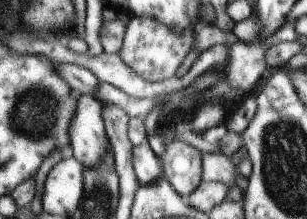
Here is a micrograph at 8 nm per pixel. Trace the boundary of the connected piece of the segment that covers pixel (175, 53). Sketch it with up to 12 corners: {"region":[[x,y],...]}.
{"region":[[134,16],[118,55],[148,81],[176,77],[197,27]]}

